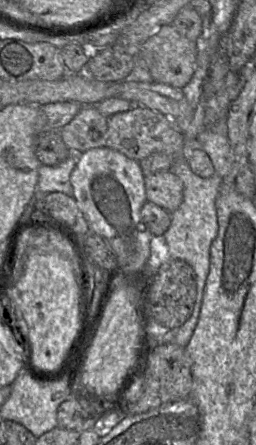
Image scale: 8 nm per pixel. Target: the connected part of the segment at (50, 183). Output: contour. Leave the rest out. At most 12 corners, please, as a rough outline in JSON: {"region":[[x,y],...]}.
{"region":[[78,153],[58,165],[38,169],[39,194],[61,192],[73,197],[70,175]]}

